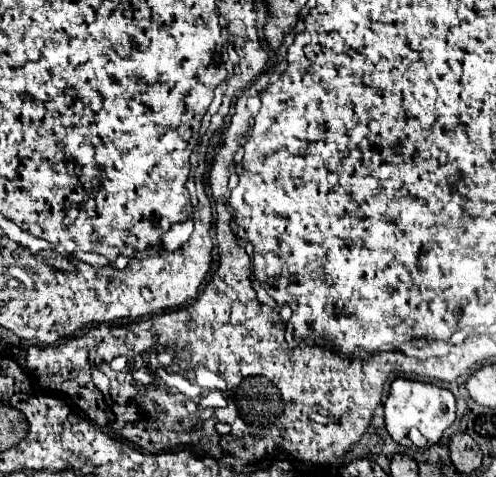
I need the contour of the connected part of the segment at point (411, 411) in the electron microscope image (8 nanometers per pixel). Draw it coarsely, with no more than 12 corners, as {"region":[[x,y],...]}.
{"region":[[391,382],[385,424],[413,448],[409,428],[437,444],[455,420],[455,396],[435,384]]}

